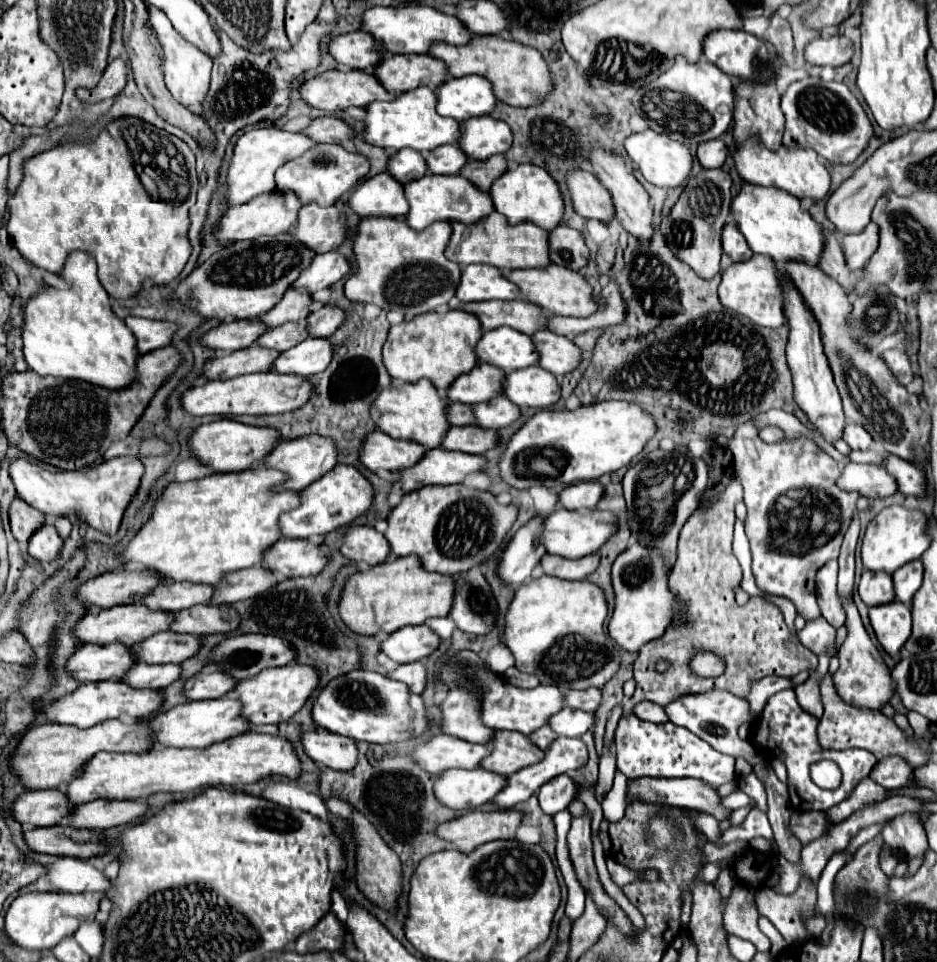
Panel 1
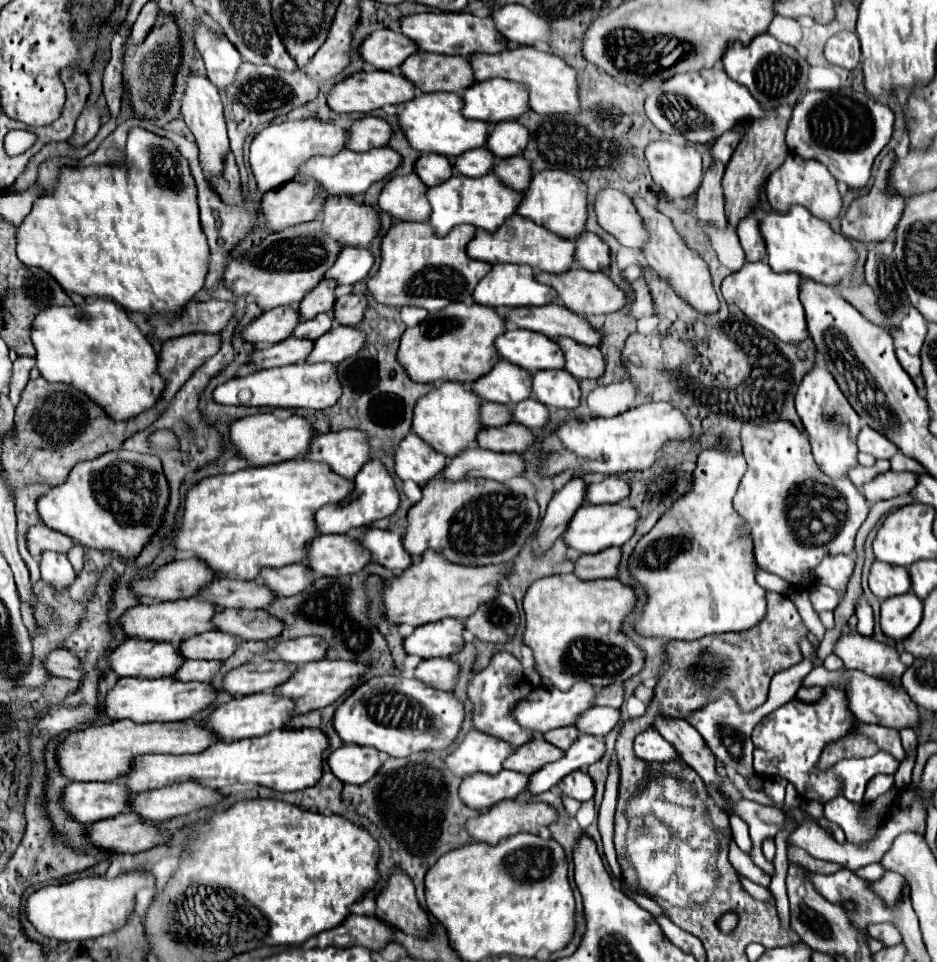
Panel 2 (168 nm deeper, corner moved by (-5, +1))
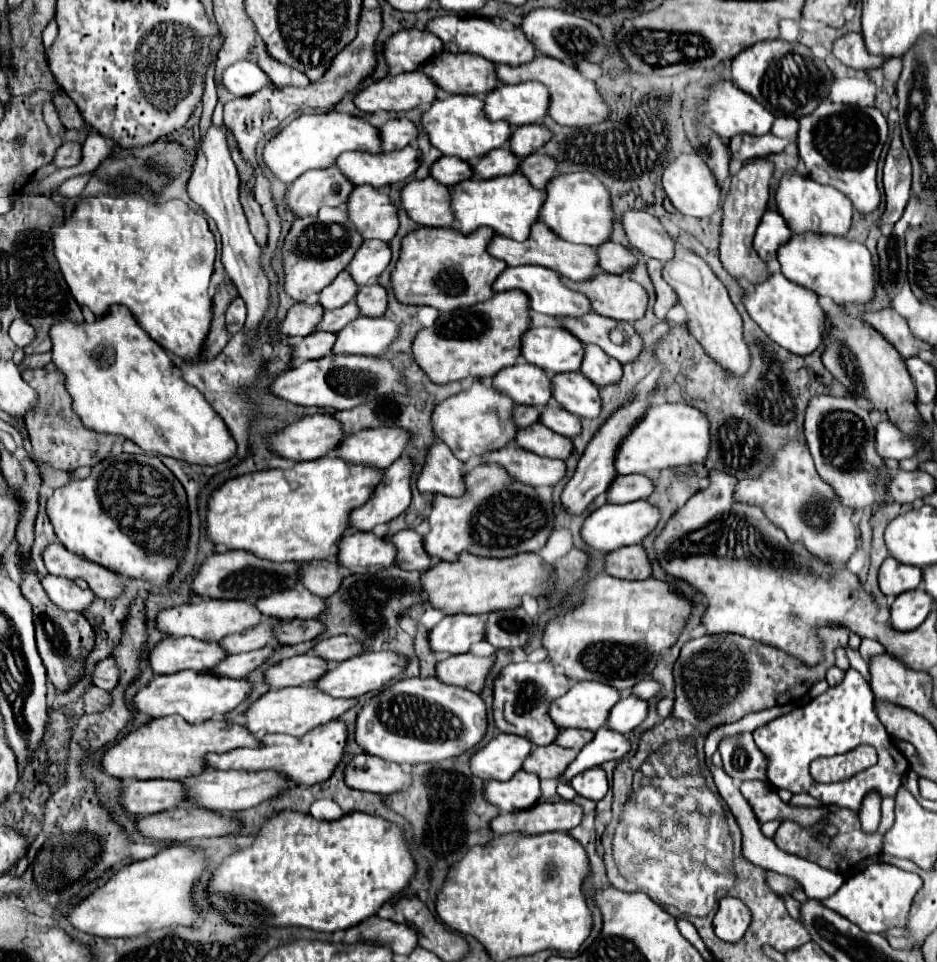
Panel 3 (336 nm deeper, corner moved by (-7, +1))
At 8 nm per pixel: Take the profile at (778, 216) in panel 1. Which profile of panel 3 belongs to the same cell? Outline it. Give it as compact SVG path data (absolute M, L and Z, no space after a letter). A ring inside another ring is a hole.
M793 232L793 236L779 246L777 260L785 278L819 296L829 296L835 304L865 304L873 296L873 260L861 242L817 232Z

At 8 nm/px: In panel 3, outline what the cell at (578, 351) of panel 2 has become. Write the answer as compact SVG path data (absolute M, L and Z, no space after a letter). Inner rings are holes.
M585 344L583 348L583 362L579 368L593 384L605 386L605 384L615 384L623 376L621 364L607 356L599 346L595 344Z

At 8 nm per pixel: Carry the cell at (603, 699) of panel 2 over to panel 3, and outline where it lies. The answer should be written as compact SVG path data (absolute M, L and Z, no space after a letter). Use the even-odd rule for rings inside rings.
M647 678L647 680L635 684L631 690L623 690L623 692L621 692L621 698L637 696L637 698L641 698L641 700L649 700L649 698L655 696L655 694L659 694L659 684L657 684L655 680L651 680L651 678Z

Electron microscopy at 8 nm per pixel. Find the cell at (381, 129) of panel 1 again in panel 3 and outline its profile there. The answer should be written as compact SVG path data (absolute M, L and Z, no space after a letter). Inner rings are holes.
M447 96L435 100L421 116L423 130L429 136L431 146L441 154L453 154L461 160L475 160L493 148L507 146L511 126L505 122L491 122L483 114L483 100L477 96Z

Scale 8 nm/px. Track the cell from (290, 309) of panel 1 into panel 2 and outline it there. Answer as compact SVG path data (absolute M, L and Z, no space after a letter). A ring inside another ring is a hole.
M323 280L315 290L311 290L299 304L299 314L303 320L313 320L321 312L331 312L335 304L335 280Z

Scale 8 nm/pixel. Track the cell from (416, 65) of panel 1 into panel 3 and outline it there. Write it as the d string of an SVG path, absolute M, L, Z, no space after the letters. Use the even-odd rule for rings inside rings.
M441 52L427 60L421 70L449 94L471 94L483 98L497 86L493 64L475 54Z

